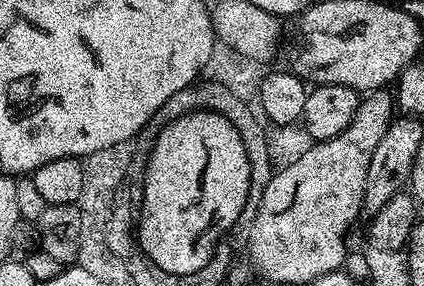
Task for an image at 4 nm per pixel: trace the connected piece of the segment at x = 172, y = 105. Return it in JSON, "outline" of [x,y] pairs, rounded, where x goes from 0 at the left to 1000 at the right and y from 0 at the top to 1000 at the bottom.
{"outline":[[[479,280],[467,294],[427,308],[427,322],[399,336],[399,350],[389,350],[389,364],[380,364],[380,378],[361,416],[363,437],[370,434],[368,444],[382,448],[408,416],[417,416],[432,399],[446,399],[455,385],[500,385],[505,399],[531,406],[531,420],[540,420],[559,448],[559,462],[578,503],[578,531],[587,545],[587,573],[592,577],[592,664],[583,675],[583,710],[573,731],[571,759],[571,773],[583,783],[590,783],[606,755],[606,727],[620,682],[620,654],[634,643],[644,605],[642,556],[630,535],[632,458],[625,451],[623,430],[606,409],[604,388],[599,381],[592,388],[592,378],[585,360],[571,357],[559,336],[550,336],[550,322],[540,322],[535,301]]]}

